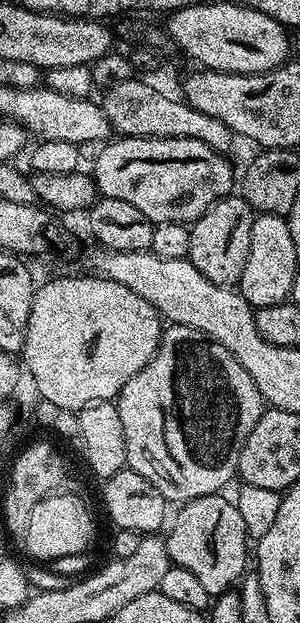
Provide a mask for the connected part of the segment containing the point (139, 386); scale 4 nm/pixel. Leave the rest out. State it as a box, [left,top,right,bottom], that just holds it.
[116,324,264,502]

